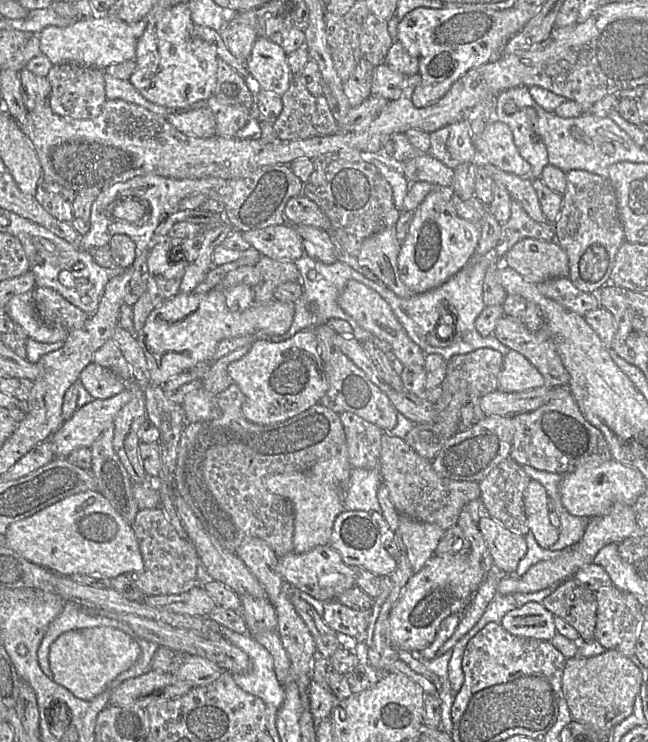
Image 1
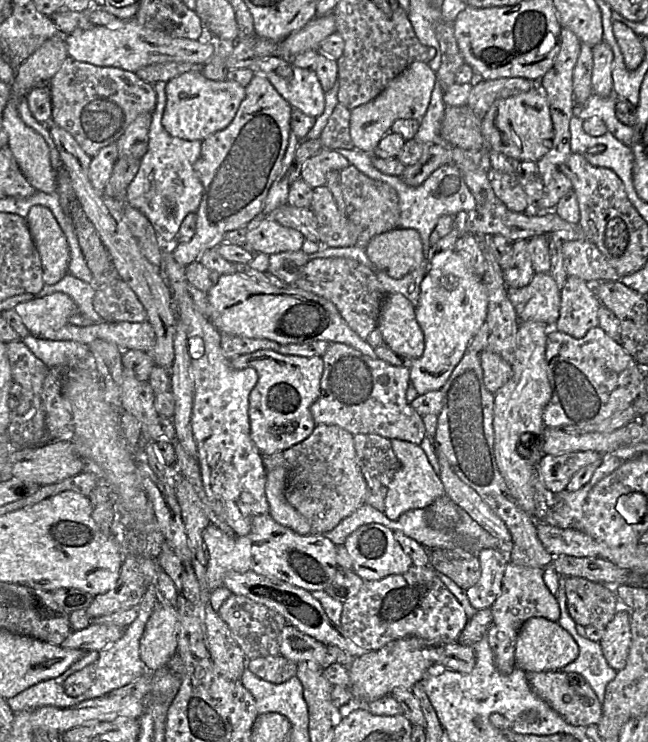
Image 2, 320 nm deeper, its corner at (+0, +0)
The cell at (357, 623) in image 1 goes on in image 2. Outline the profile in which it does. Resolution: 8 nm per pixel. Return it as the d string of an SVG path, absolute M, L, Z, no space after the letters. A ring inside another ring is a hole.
M413 564L403 574L365 581L360 591L343 603L340 630L355 644L369 651L406 637L447 645L457 643L468 619L461 603L440 580L438 573L430 565Z

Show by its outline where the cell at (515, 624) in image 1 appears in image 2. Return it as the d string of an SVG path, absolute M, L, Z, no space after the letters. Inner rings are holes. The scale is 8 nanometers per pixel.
M541 617L528 619L521 627L515 650L516 665L526 673L562 670L579 656L579 646L558 622Z

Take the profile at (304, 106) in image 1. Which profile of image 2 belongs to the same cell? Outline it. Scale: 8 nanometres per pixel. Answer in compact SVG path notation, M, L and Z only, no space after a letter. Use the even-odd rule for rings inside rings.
M338 103L319 137L325 149L353 150L355 148L350 135L350 118L351 110Z

